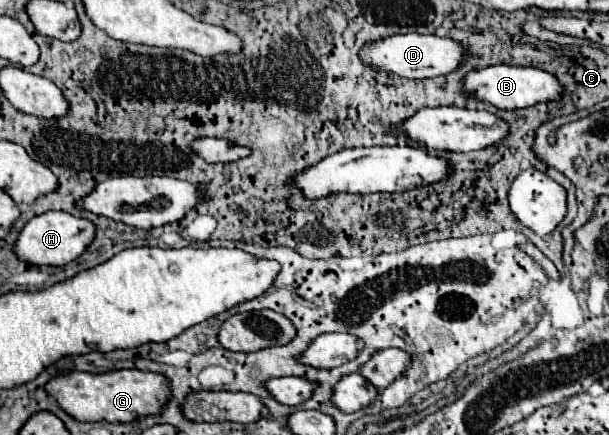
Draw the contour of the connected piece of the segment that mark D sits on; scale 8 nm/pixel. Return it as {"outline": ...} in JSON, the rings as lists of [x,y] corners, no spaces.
{"outline":[[[400,34],[390,36],[378,42],[370,42],[360,50],[362,60],[372,64],[378,70],[388,70],[394,74],[400,74],[402,78],[434,78],[454,72],[462,60],[466,58],[468,48],[452,38],[440,38],[440,36],[424,36],[424,34]]]}

